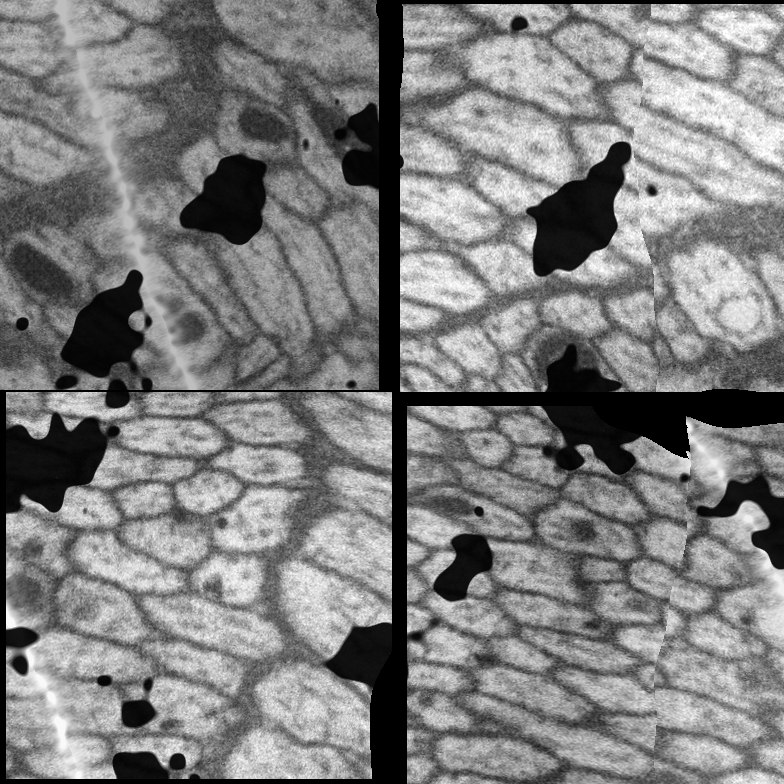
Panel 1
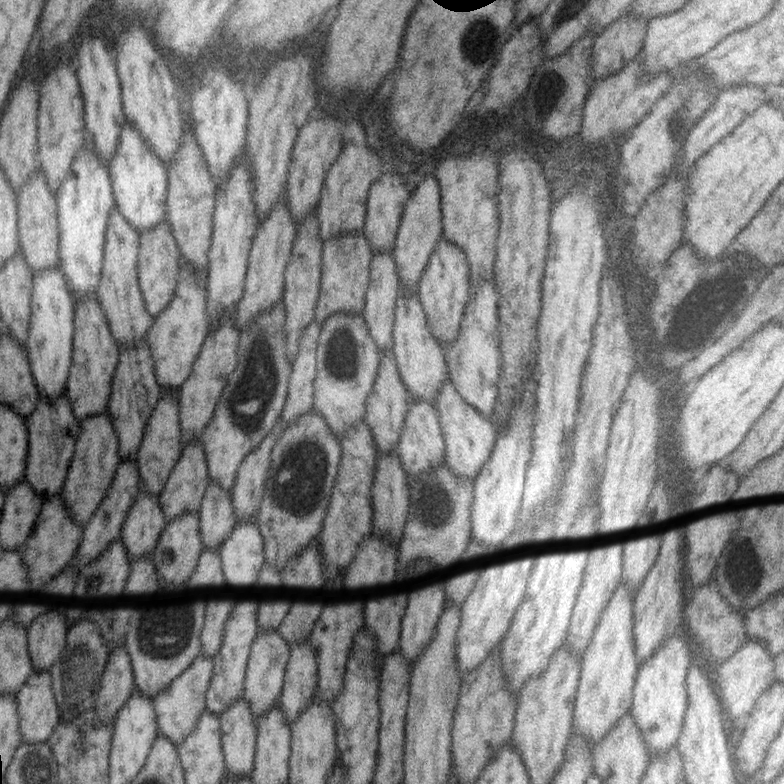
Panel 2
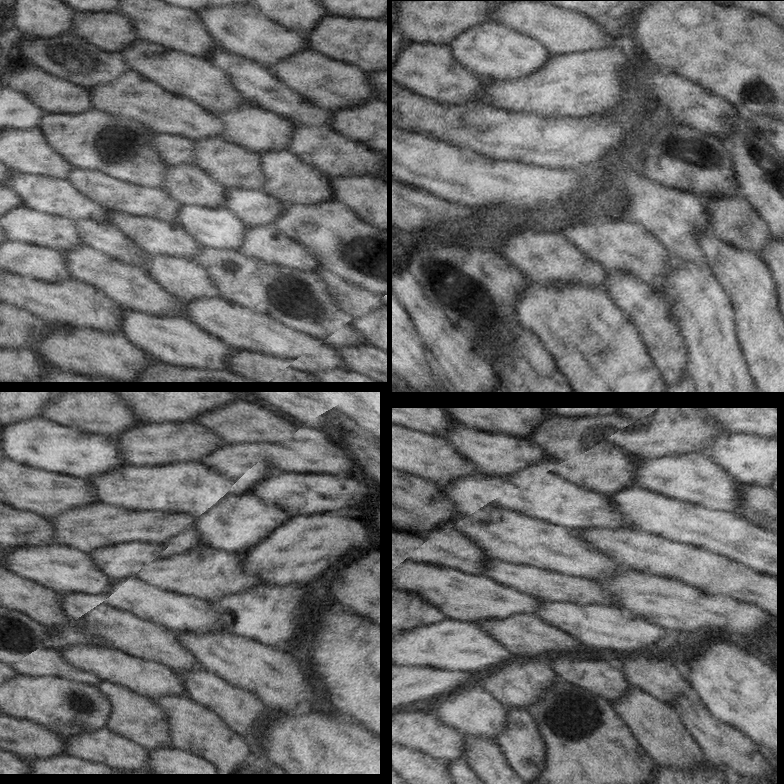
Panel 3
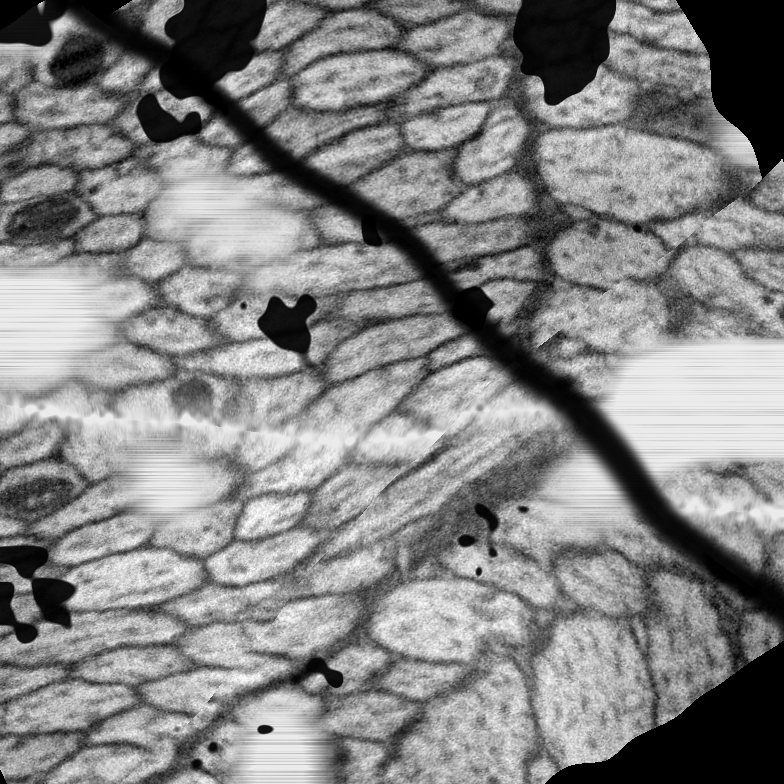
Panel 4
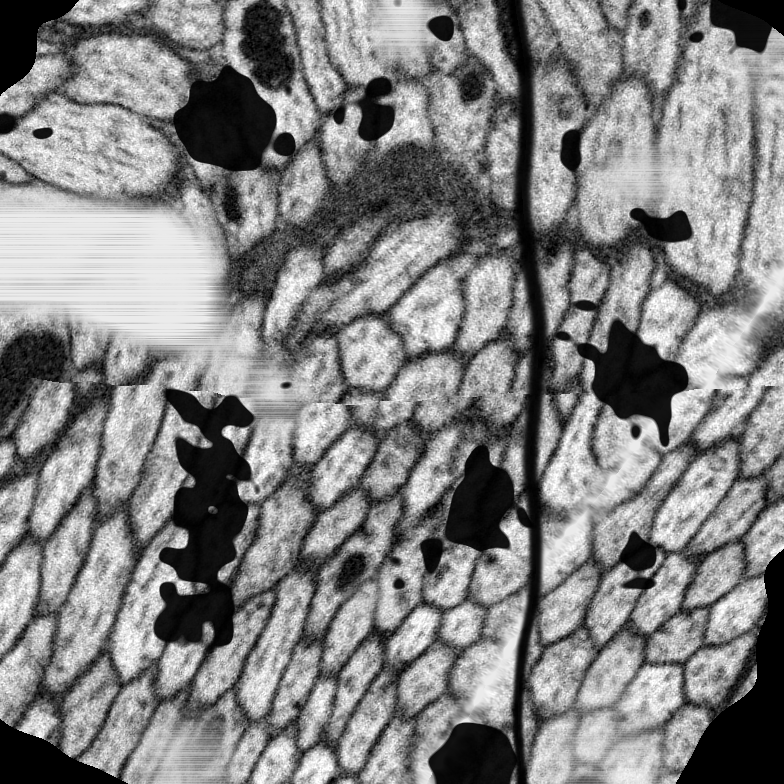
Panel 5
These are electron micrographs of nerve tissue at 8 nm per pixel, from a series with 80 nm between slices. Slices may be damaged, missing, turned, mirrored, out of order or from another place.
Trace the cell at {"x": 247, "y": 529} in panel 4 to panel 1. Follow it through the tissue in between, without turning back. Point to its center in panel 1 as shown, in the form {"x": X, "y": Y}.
{"x": 685, "y": 45}

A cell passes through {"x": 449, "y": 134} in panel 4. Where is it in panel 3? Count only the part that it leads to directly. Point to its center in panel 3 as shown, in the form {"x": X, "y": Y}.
{"x": 236, "y": 523}

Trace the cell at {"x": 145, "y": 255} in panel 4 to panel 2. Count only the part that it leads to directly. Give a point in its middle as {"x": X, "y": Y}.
{"x": 216, "y": 515}

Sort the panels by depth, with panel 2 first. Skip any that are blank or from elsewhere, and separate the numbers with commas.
2, 3, 1, 5, 4

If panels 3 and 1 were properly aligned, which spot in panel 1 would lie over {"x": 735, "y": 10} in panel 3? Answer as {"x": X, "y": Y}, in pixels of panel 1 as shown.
{"x": 325, "y": 753}

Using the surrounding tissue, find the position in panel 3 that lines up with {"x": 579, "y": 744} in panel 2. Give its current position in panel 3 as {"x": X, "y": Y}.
{"x": 433, "y": 576}

